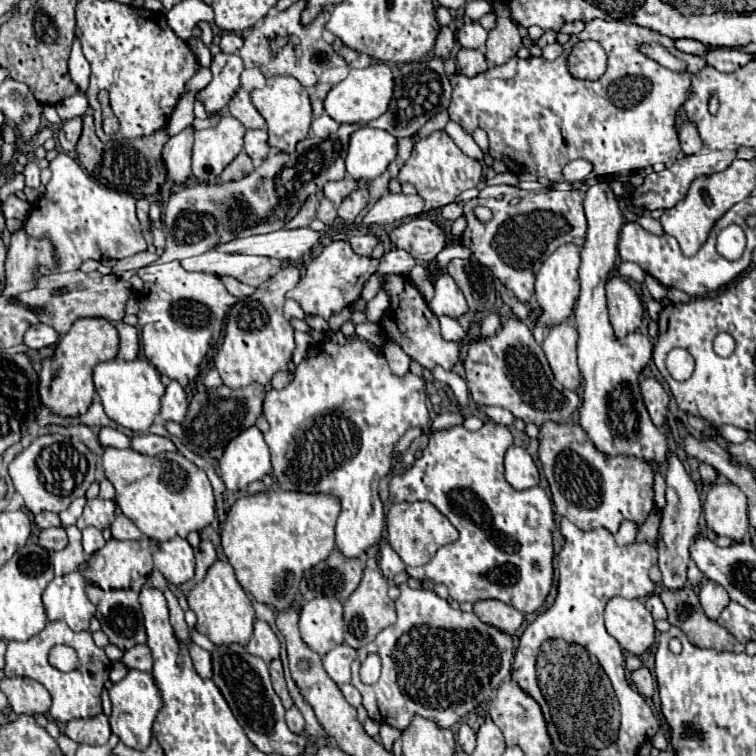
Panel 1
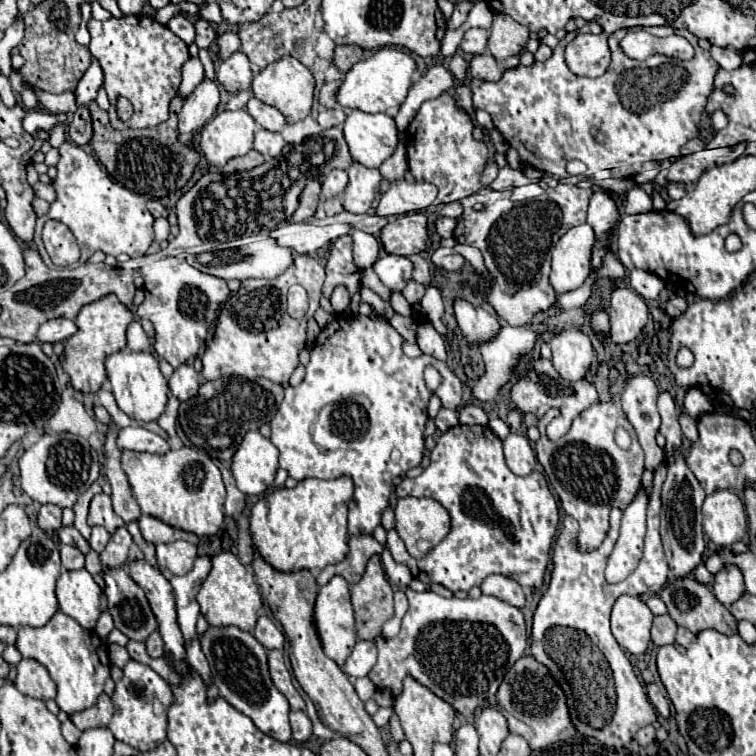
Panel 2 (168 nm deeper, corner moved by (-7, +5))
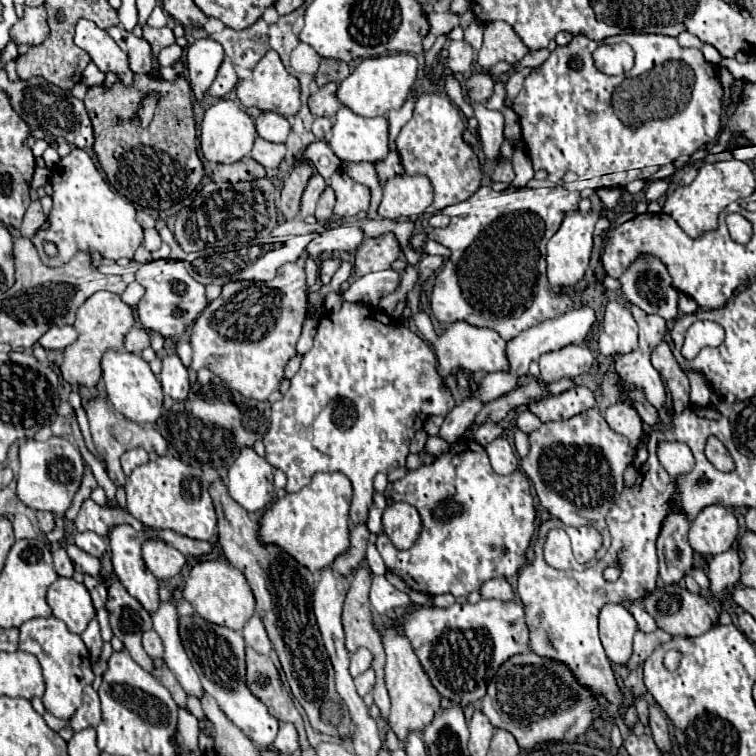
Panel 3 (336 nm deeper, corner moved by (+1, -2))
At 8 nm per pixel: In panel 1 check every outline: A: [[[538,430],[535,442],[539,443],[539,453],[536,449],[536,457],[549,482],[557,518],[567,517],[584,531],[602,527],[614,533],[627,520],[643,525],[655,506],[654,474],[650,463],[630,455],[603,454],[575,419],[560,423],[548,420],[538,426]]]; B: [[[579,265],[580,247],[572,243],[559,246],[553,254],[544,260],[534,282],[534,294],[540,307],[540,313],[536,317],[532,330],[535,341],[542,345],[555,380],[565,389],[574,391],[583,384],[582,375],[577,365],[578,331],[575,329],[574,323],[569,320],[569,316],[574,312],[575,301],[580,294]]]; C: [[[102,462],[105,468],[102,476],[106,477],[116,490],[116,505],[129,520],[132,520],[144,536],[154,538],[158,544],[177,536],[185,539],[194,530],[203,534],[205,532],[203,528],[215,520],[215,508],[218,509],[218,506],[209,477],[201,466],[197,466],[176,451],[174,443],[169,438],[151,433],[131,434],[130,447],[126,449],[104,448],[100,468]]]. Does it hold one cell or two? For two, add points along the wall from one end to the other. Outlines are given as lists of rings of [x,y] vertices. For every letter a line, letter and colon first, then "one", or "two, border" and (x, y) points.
A: one
B: two, border (568, 320), (563, 320), (549, 327), (545, 331), (542, 344)
C: two, border (129, 447), (153, 456), (157, 456), (164, 451), (175, 451)

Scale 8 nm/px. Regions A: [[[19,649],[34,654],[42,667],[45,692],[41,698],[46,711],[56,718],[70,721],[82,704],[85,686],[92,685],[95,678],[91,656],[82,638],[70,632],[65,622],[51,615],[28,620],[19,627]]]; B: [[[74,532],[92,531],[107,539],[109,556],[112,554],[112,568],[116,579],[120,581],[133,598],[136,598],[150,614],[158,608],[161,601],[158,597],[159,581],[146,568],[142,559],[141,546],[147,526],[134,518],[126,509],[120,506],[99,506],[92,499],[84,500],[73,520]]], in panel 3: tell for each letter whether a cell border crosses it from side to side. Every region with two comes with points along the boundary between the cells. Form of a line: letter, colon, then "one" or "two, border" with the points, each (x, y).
A: one
B: two, border (143, 534), (123, 521), (113, 525), (108, 530), (107, 538)

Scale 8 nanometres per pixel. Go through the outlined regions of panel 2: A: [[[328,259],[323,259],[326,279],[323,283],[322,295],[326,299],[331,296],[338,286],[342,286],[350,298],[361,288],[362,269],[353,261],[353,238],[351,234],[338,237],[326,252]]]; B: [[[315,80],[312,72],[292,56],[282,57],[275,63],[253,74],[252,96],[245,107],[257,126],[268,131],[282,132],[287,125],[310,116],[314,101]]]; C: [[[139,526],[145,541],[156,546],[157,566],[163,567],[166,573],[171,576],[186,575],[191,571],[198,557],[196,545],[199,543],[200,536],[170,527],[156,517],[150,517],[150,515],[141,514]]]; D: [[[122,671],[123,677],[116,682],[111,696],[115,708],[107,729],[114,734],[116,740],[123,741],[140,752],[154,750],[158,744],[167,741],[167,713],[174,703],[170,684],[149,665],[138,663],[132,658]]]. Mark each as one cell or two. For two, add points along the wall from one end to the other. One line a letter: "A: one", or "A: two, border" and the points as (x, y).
A: one
B: two, border (252, 95), (273, 106), (284, 117), (287, 124)
C: two, border (195, 545), (188, 540), (180, 538), (159, 543), (156, 546)
D: one

